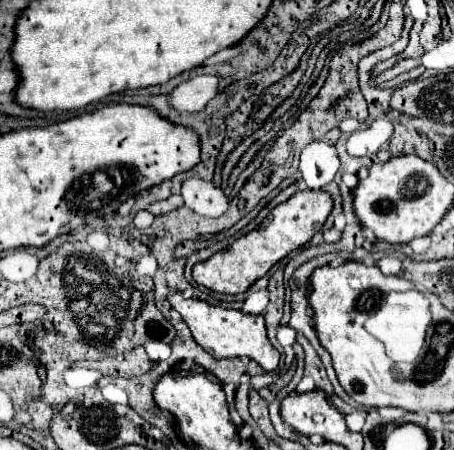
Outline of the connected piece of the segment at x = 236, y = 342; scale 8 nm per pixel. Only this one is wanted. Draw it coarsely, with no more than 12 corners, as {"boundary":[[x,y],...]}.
{"boundary":[[168,296],[194,340],[214,358],[276,370],[262,316]]}

